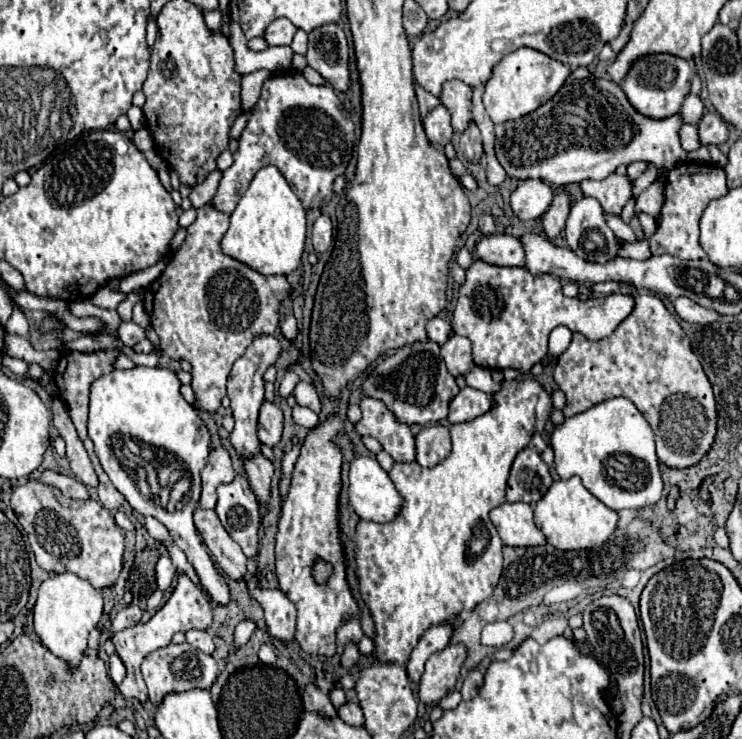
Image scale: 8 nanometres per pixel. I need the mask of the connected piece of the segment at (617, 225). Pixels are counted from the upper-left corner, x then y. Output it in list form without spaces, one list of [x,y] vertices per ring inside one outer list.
[[[604,216],[604,218],[606,218],[606,222],[608,222],[608,226],[614,230],[614,234],[616,234],[622,242],[630,242],[630,244],[638,242],[634,230],[632,230],[628,224],[624,224],[622,218],[618,218],[618,216]]]

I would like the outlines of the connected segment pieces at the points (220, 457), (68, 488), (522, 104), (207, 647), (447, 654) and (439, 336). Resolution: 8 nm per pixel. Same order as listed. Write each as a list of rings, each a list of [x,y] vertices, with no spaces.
[[[216,448],[210,452],[210,460],[206,468],[202,470],[202,498],[200,508],[202,510],[214,510],[216,508],[216,488],[220,484],[230,484],[234,480],[234,470],[230,462],[230,454],[224,448]]]
[[[46,470],[46,472],[40,476],[40,480],[46,482],[46,484],[52,484],[52,486],[56,486],[56,488],[60,488],[60,490],[62,490],[66,496],[70,496],[70,498],[76,498],[76,500],[88,500],[88,498],[90,498],[88,488],[86,488],[80,480],[76,480],[76,478],[72,478],[72,476],[64,476],[64,474],[60,474],[60,472],[50,472],[50,470]]]
[[[518,48],[502,58],[502,62],[494,68],[492,78],[486,82],[484,96],[482,96],[486,112],[494,124],[502,124],[526,116],[528,112],[540,108],[540,104],[556,96],[556,92],[562,88],[568,76],[570,76],[570,68],[564,66],[562,62],[556,62],[532,48]]]
[[[188,630],[188,632],[186,632],[186,642],[192,644],[194,648],[206,652],[206,654],[212,654],[212,652],[214,652],[212,636],[210,636],[206,630]]]
[[[450,644],[444,650],[430,656],[418,686],[418,696],[426,706],[436,704],[440,698],[454,690],[464,658],[466,648],[462,644]]]
[[[432,318],[428,320],[426,324],[426,332],[428,332],[428,338],[432,342],[438,342],[438,344],[444,344],[448,340],[448,336],[452,334],[452,328],[446,320],[440,320],[440,318]]]

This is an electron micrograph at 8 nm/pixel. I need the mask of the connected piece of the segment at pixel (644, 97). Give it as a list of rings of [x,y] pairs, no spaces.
[[[654,54],[634,62],[628,76],[622,82],[622,88],[630,100],[630,104],[644,116],[650,118],[668,118],[680,112],[684,96],[690,92],[692,68],[686,60],[670,56],[670,54]]]

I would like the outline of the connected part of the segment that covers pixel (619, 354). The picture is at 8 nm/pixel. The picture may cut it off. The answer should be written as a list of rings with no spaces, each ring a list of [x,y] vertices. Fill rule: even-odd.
[[[634,294],[634,310],[630,316],[600,342],[592,342],[584,334],[576,332],[568,350],[556,358],[554,380],[566,394],[566,406],[562,410],[564,416],[576,416],[616,396],[628,398],[652,426],[656,438],[656,454],[664,466],[688,468],[700,462],[700,458],[710,450],[716,434],[716,402],[712,384],[708,382],[702,364],[692,352],[688,336],[674,320],[674,316],[664,308],[662,300],[654,294]]]

